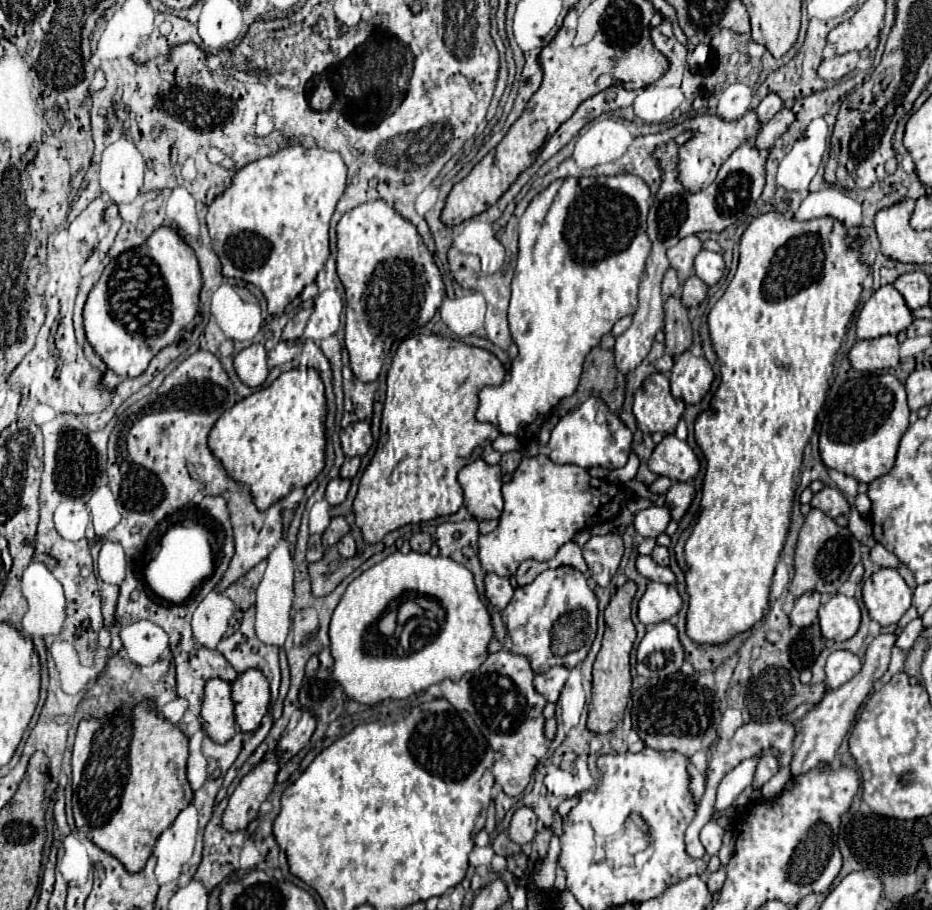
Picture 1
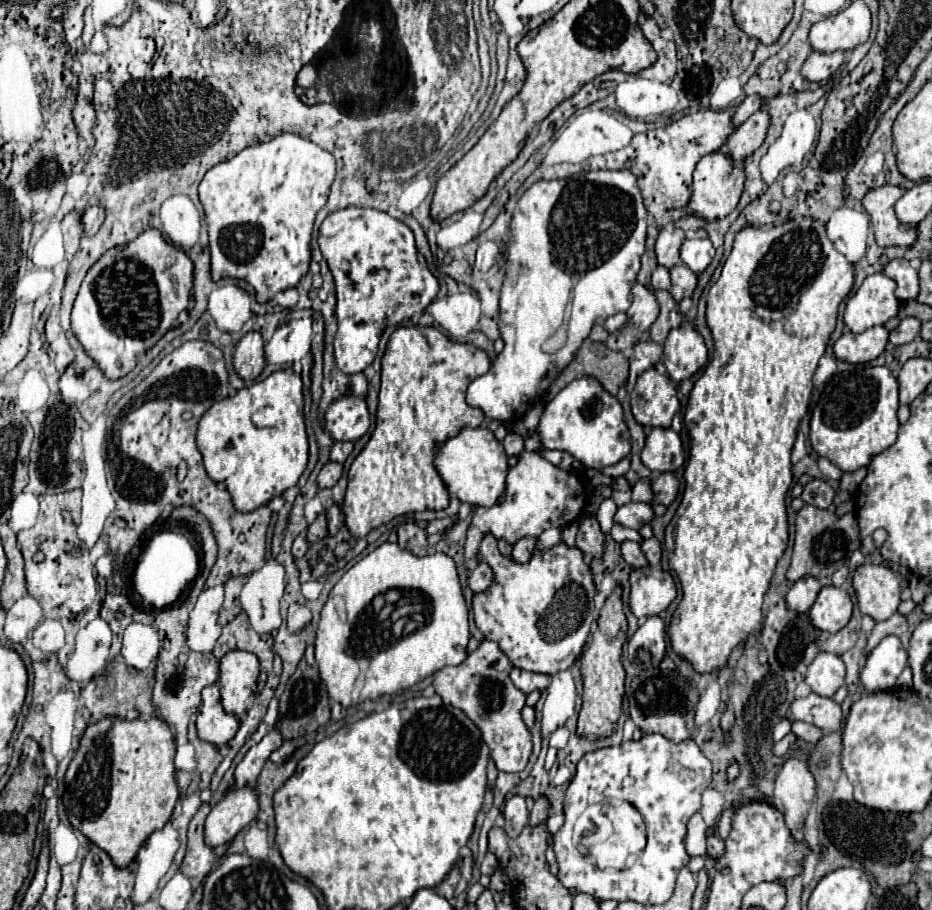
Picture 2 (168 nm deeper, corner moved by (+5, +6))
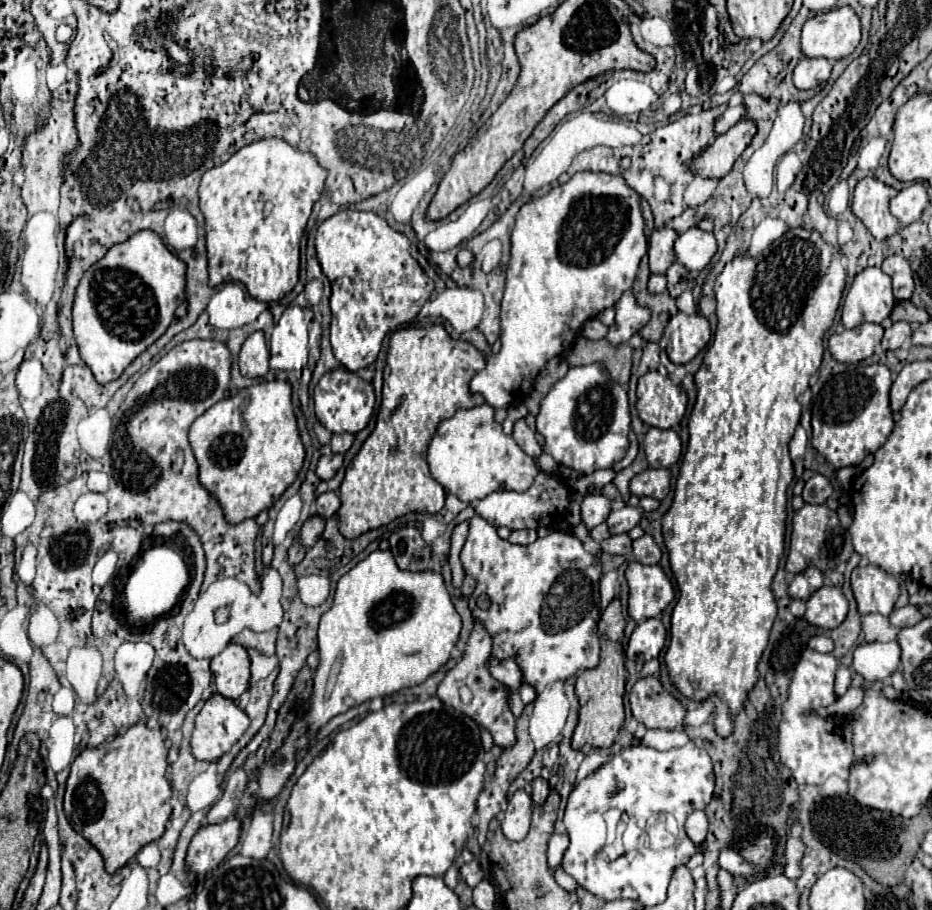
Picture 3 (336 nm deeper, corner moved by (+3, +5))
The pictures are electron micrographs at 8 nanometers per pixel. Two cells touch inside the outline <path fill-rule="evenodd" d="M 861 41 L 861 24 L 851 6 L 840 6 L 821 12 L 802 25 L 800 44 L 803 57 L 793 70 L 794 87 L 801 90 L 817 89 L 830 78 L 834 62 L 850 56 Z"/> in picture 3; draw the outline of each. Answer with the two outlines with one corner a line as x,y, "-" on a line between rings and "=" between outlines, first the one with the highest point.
840,6
828,12
821,12
806,20
802,25
800,44
805,58
827,58
836,62
850,56
861,41
861,24
851,6
=
800,58
793,70
794,87
801,90
817,89
830,78
833,65
834,62
827,58

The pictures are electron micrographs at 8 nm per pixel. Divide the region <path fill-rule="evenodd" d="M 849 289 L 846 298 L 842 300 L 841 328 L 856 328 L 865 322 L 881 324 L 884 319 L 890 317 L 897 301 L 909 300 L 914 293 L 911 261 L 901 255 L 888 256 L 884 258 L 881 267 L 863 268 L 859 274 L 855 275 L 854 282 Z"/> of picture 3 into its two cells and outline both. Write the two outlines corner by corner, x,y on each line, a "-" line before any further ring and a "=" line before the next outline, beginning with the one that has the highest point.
901,255
888,256
884,258
881,270
890,276
894,298
897,301
909,300
914,293
911,261
908,261
=
881,267
863,268
849,289
842,300
842,329
856,328
865,322
881,324
897,304
890,276

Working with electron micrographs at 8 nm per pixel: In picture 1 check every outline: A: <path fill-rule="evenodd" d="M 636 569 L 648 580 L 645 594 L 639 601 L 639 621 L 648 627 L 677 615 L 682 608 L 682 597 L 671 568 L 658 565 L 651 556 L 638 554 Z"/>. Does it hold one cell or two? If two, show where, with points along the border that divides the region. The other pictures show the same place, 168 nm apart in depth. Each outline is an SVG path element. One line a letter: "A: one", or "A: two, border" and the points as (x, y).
A: two, border (648, 581), (654, 580), (675, 585)

